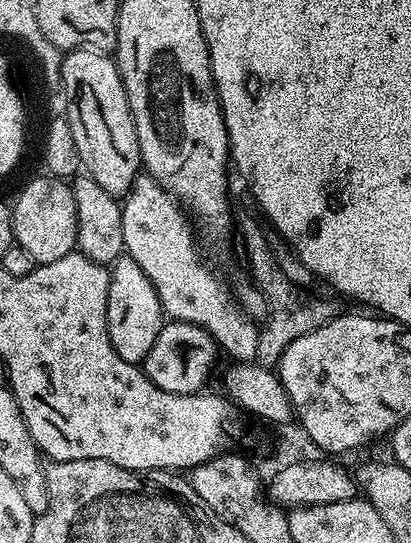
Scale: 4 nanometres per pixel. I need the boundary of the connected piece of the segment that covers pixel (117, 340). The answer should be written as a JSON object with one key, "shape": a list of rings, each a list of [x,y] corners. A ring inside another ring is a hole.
{"shape":[[[122,255],[109,268],[109,298],[107,299],[107,325],[109,338],[113,342],[113,350],[125,358],[125,362],[142,365],[153,347],[153,342],[165,323],[165,313],[157,298],[157,290],[153,290],[153,282],[145,278],[145,270],[133,262],[129,255]]]}

